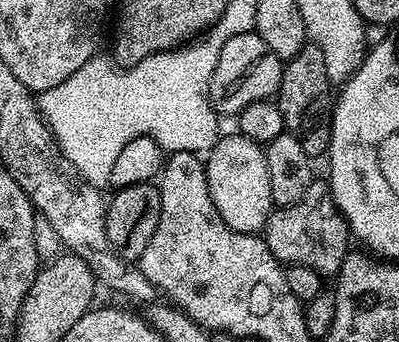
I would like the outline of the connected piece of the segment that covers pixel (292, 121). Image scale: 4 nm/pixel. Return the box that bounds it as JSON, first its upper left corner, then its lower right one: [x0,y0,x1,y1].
[276,43,332,158]

